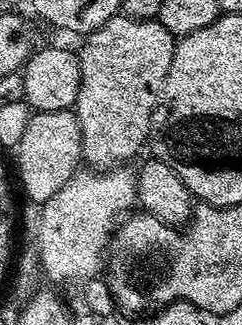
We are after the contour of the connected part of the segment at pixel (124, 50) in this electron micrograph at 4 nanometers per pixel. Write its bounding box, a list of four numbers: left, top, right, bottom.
[72,16,175,172]

